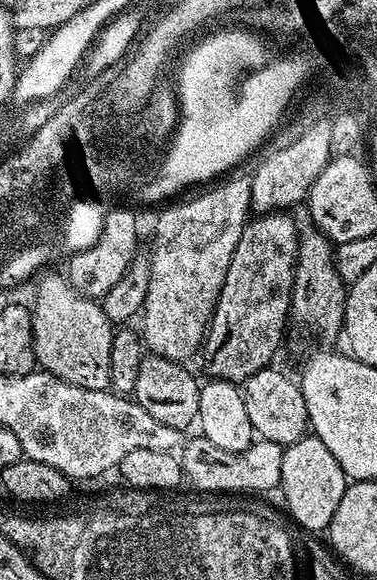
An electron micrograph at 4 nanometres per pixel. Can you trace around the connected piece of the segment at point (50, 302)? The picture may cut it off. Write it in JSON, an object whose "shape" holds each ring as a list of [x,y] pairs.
{"shape":[[[47,275],[40,281],[39,288],[35,291],[35,304],[30,304],[29,310],[33,325],[35,362],[42,370],[69,385],[77,385],[81,389],[105,391],[110,388],[109,349],[111,348],[113,324],[105,317],[102,306],[96,300],[78,295],[66,278],[59,276],[58,279],[55,275]]]}

